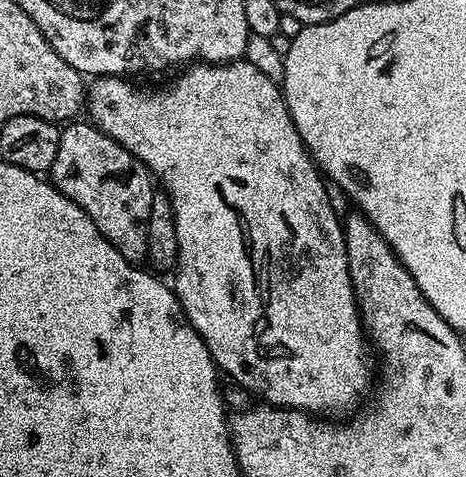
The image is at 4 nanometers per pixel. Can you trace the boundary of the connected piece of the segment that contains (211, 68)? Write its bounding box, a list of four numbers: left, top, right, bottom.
[85,60,372,418]

